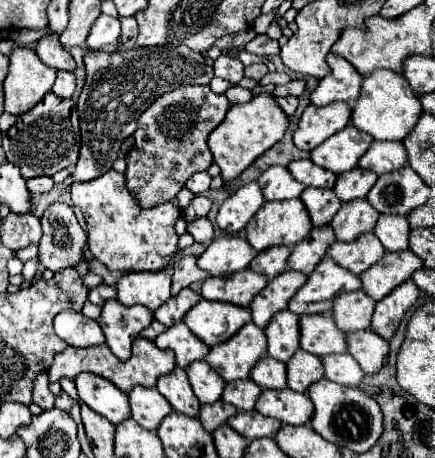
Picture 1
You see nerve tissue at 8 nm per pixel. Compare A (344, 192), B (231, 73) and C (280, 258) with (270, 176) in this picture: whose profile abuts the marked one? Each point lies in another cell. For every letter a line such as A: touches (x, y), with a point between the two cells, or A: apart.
A: apart
B: apart
C: apart

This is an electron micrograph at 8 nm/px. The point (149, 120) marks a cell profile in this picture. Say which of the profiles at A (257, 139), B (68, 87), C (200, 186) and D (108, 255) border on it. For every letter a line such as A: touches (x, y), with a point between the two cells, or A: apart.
A: touches (212, 131)
B: apart
C: touches (192, 175)
D: touches (135, 198)

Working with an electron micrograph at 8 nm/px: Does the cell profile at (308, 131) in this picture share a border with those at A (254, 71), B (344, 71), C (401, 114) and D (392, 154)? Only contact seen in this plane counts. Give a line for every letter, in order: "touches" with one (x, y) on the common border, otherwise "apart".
A: apart
B: touches (331, 102)
C: touches (351, 114)
D: apart

